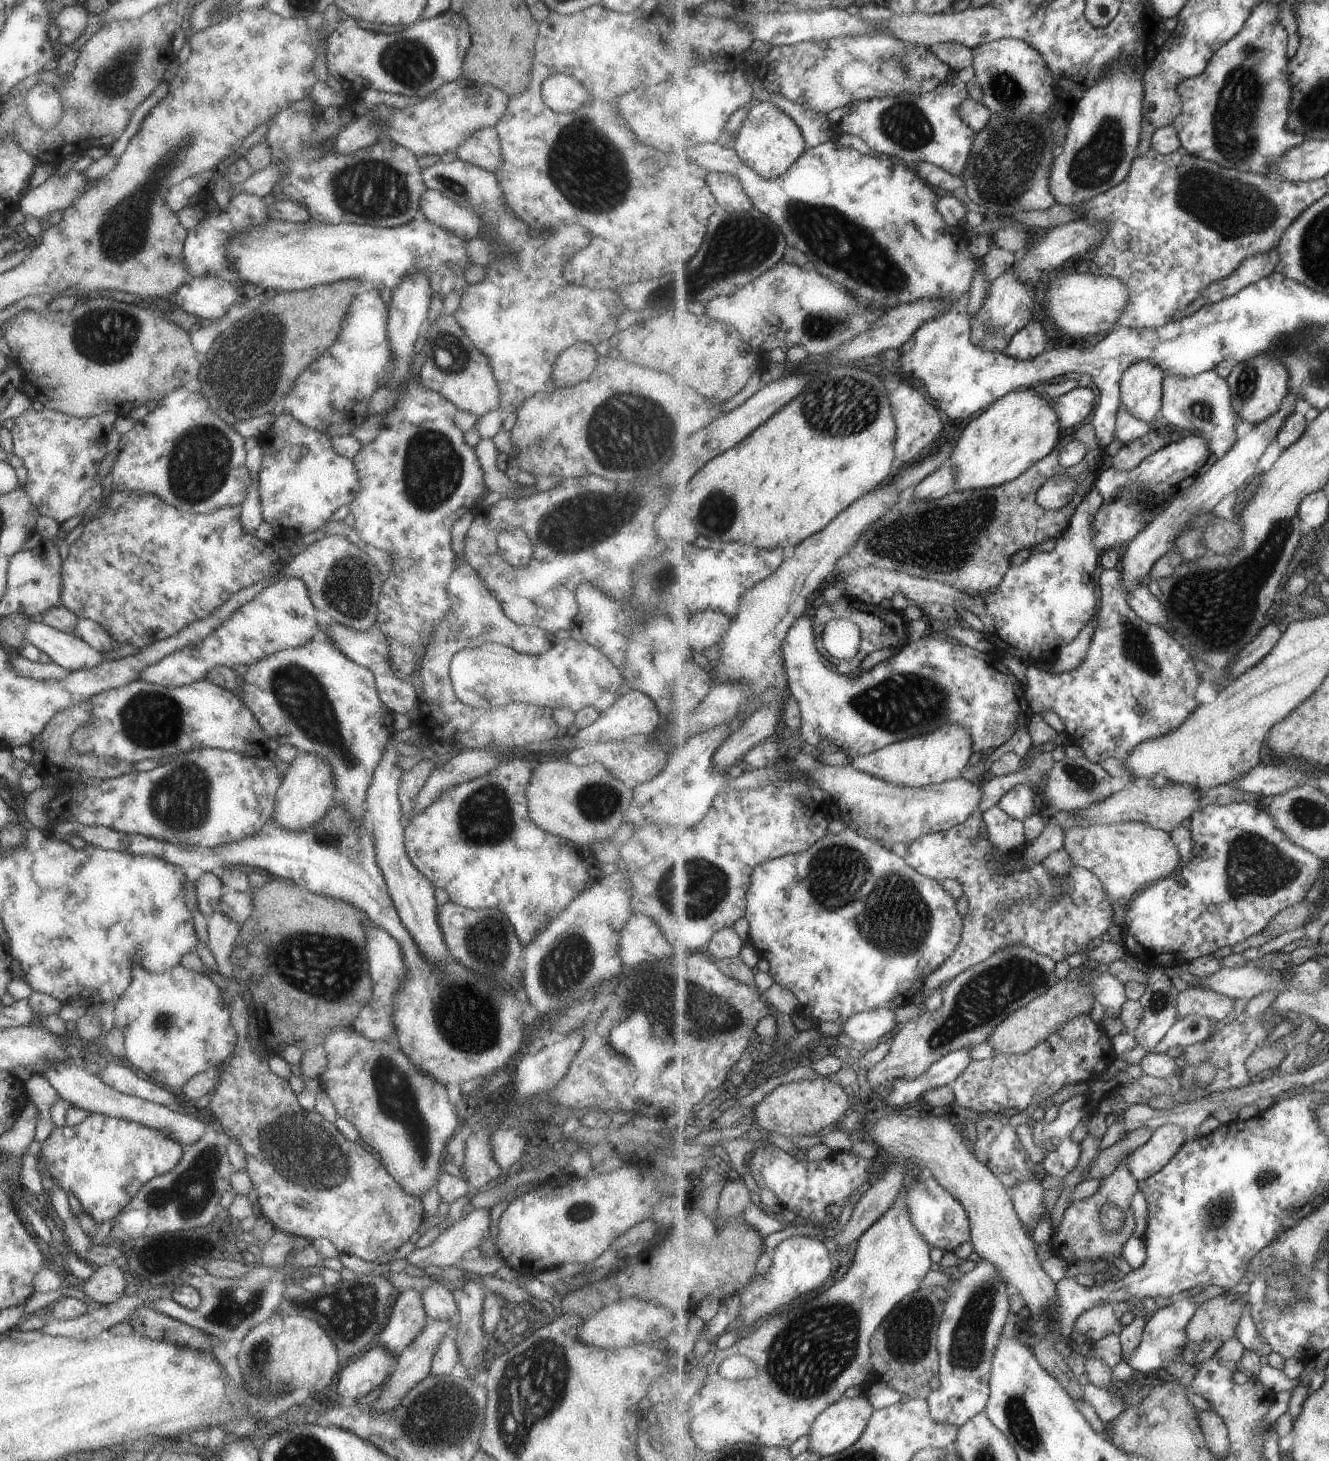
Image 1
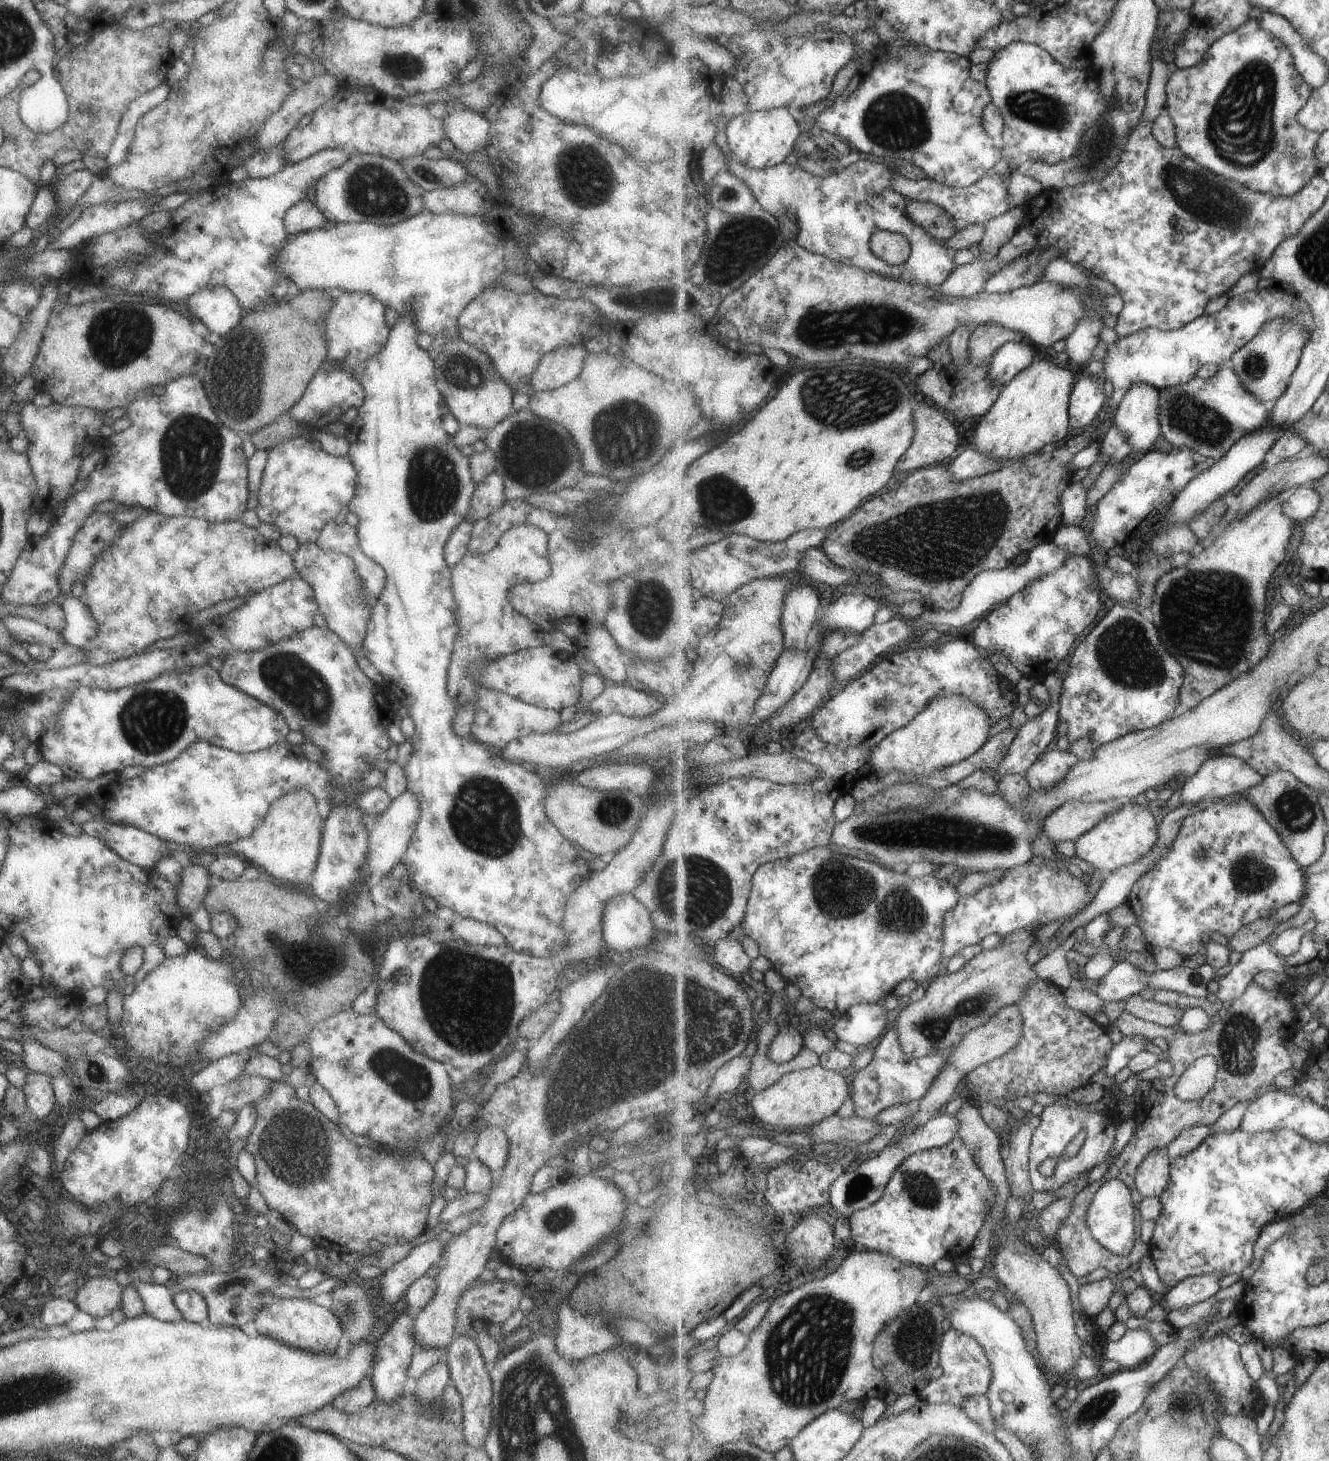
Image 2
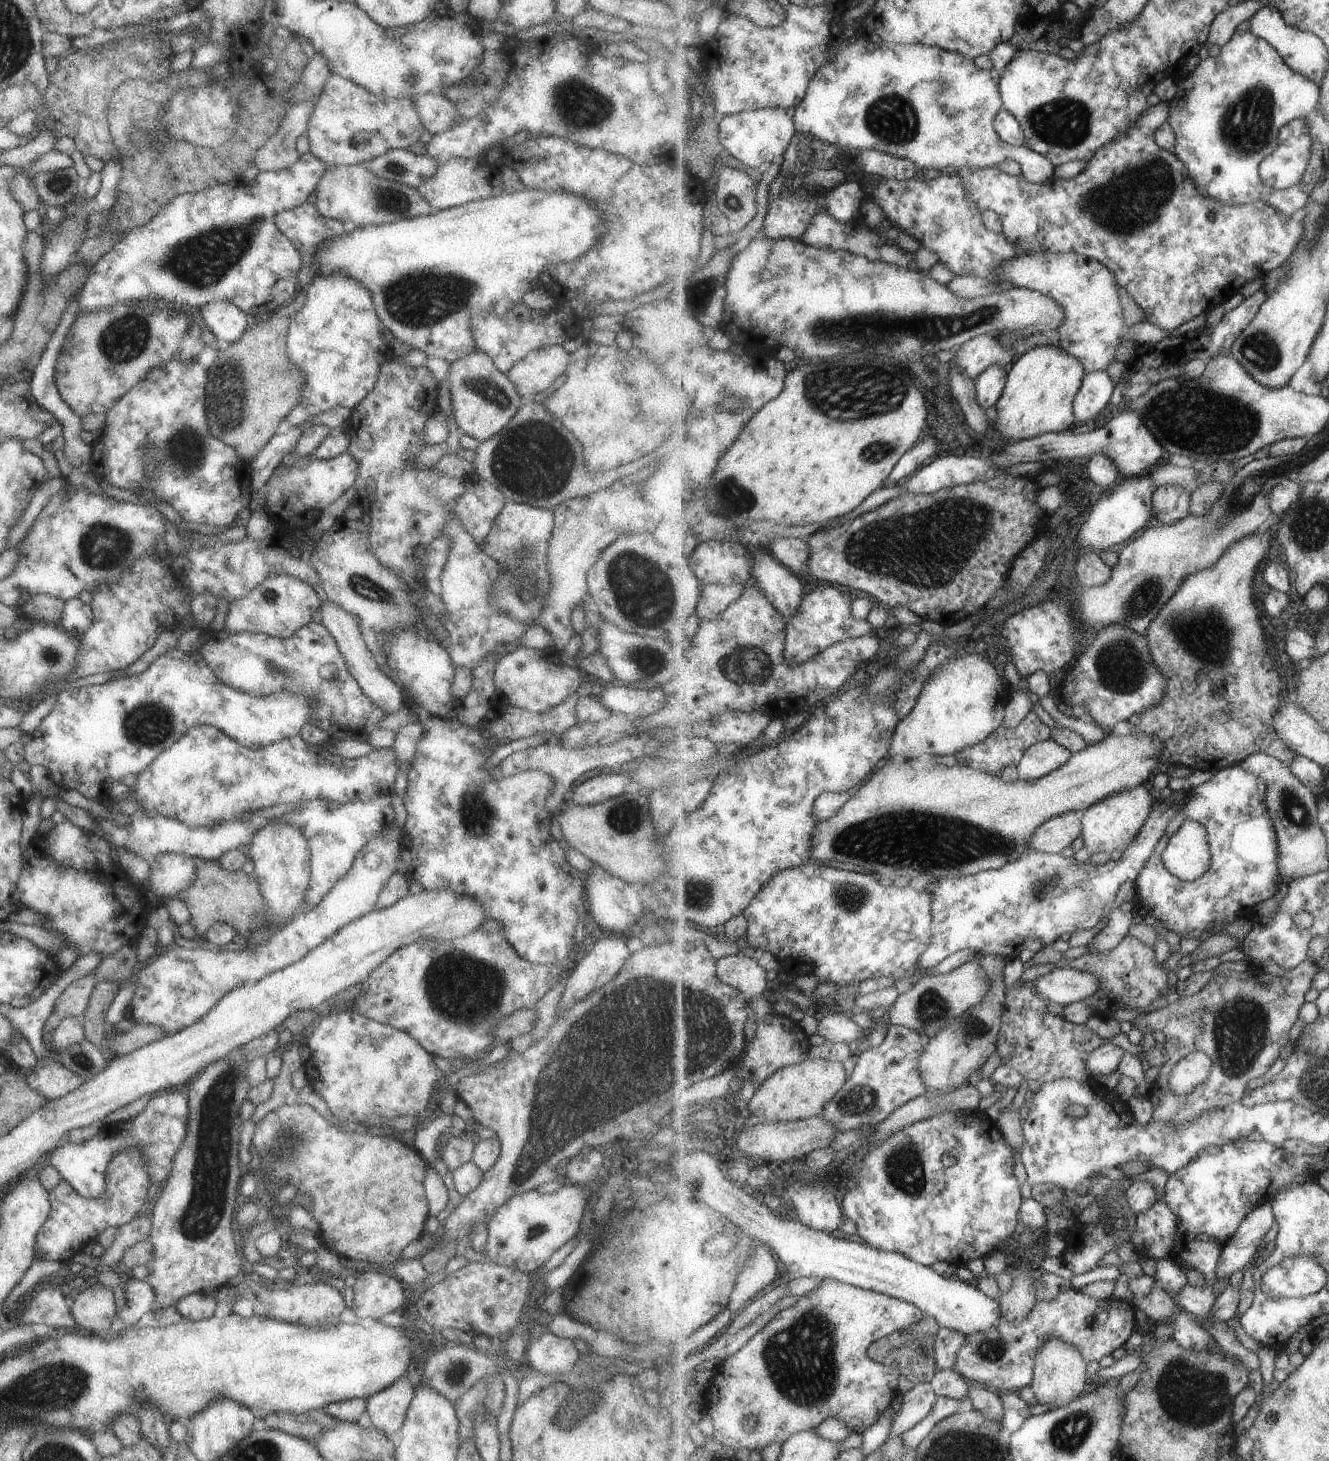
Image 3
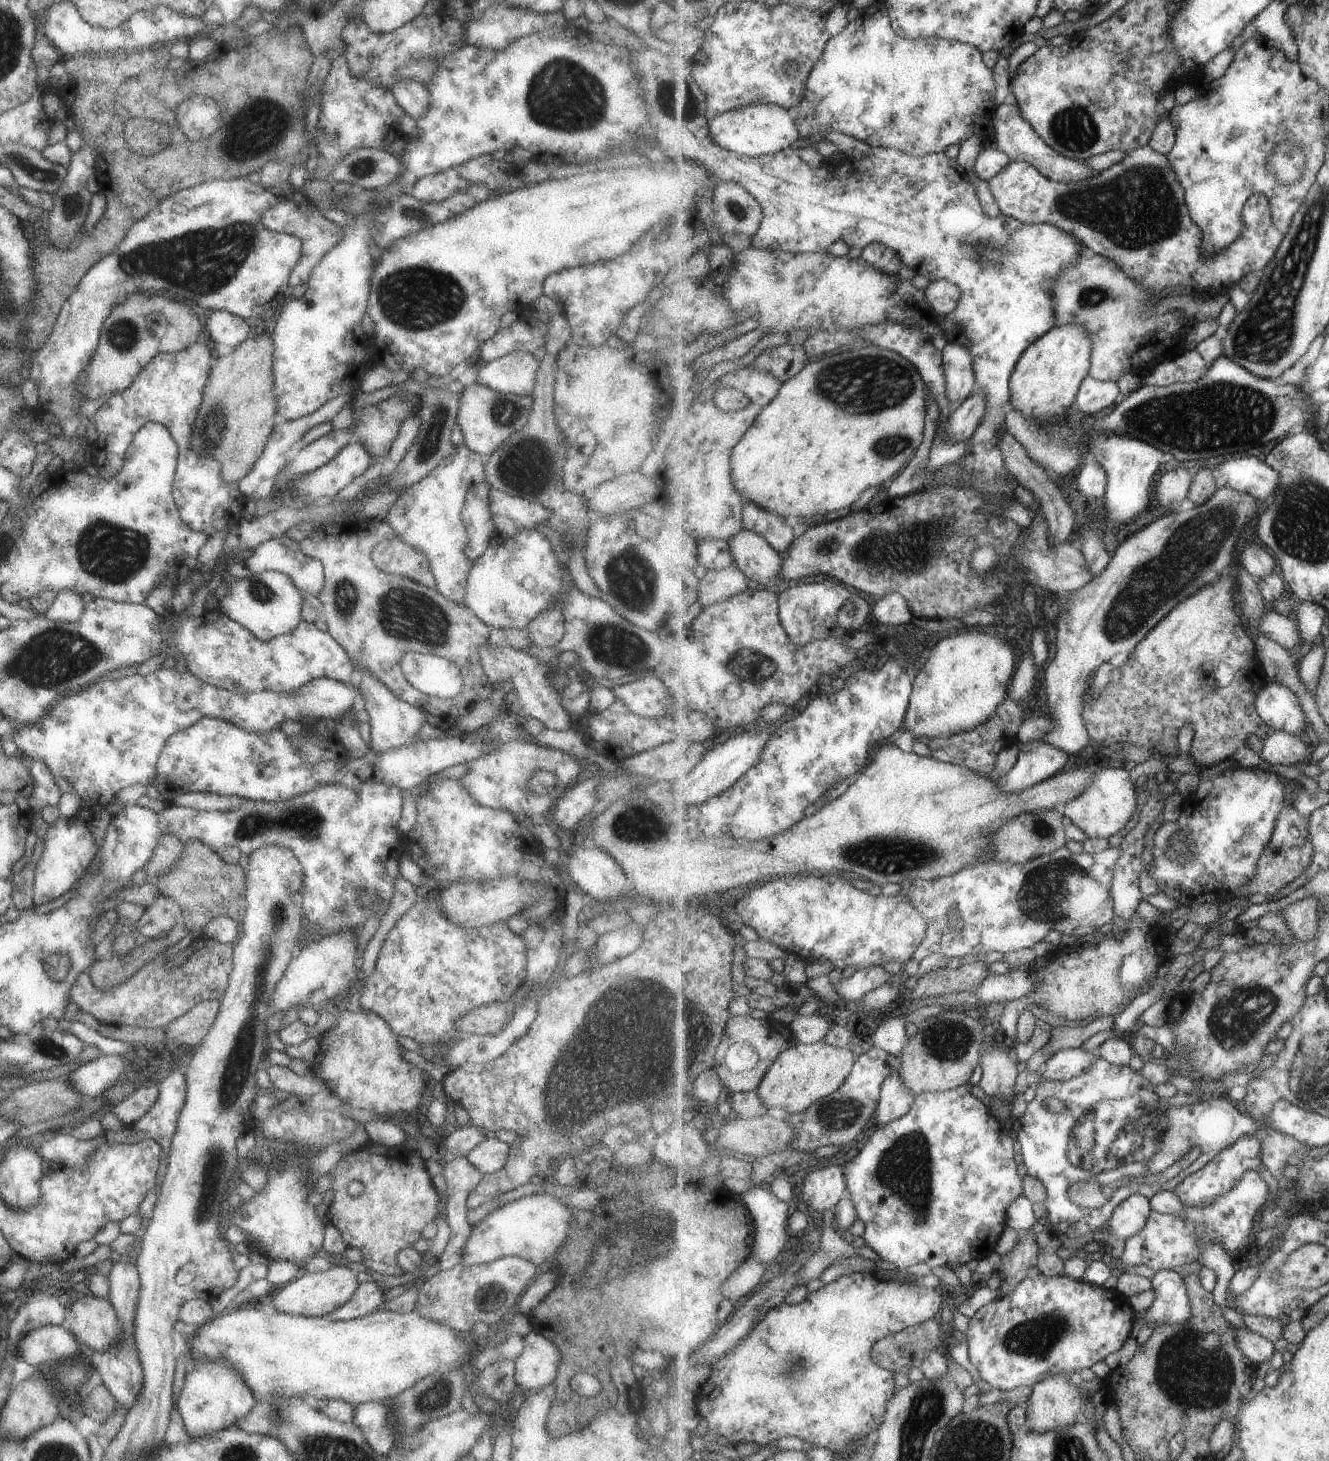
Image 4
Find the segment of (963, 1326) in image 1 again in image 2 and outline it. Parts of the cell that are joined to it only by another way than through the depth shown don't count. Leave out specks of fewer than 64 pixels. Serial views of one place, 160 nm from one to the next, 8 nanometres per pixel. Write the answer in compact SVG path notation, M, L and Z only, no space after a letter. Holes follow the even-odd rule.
M951 1328L941 1341L942 1375L921 1388L919 1398L931 1403L949 1403L964 1408L968 1398L984 1395L988 1392L993 1380L993 1364L986 1355L980 1342L970 1334Z

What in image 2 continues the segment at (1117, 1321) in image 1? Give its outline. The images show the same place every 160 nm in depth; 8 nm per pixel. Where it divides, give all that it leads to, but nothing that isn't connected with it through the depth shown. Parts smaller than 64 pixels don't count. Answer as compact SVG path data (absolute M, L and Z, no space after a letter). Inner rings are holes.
M1109 1278L1087 1283L1079 1288L1079 1302L1081 1310L1091 1321L1096 1322L1096 1318L1101 1311L1108 1308L1111 1297L1114 1295L1115 1284Z

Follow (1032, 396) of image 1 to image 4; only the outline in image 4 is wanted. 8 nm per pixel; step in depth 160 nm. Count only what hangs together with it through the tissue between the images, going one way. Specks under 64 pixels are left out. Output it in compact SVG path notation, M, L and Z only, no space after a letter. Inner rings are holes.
M1081 325L1053 327L1036 340L1017 363L1011 380L1011 407L1034 419L1065 419L1069 408L1076 410L1076 398L1084 380L1090 375L1093 352L1092 337Z

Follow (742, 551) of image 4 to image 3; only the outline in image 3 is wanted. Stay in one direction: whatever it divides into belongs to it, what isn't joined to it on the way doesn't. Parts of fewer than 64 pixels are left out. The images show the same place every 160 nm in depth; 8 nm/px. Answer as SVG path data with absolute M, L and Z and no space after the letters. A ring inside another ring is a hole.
M755 554L752 582L763 590L786 622L796 615L807 594L799 577L773 554Z

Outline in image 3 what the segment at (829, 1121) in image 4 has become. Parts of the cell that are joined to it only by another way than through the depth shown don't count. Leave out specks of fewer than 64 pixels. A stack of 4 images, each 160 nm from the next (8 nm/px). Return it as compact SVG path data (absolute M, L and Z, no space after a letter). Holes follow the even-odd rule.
M890 1023L886 1037L880 1045L876 1048L869 1046L866 1051L858 1054L852 1075L845 1081L844 1087L837 1093L837 1096L834 1096L834 1099L827 1105L821 1117L831 1119L841 1132L861 1128L865 1124L876 1126L888 1119L900 1106L923 1095L925 1090L929 1089L920 1071L922 1048L921 1036L917 1031Z

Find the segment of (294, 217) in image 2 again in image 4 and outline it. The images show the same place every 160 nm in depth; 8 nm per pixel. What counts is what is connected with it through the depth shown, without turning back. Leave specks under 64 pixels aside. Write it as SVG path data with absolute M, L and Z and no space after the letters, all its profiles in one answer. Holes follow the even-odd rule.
M303 197L295 200L277 203L267 210L261 211L260 223L269 230L296 236L300 240L300 259L290 272L288 286L301 286L307 282L309 273L318 260L330 249L342 236L342 230L333 221L323 217L320 210Z

